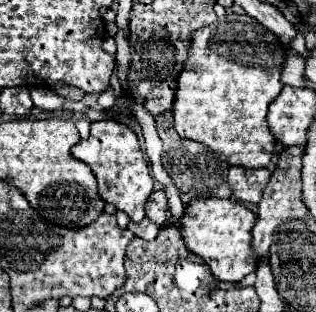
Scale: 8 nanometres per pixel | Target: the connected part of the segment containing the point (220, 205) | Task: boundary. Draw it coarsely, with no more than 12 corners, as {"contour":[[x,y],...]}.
{"contour":[[196,199],[184,245],[216,281],[254,273],[256,215],[232,199]]}

